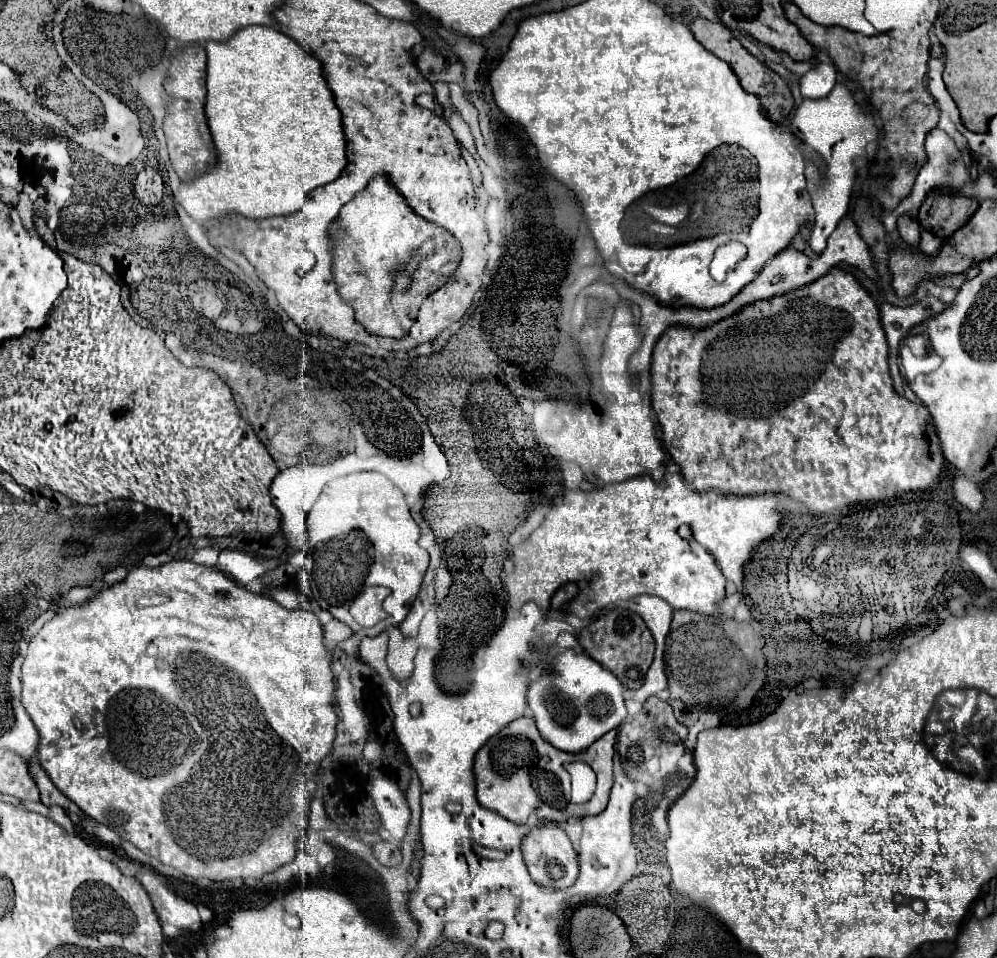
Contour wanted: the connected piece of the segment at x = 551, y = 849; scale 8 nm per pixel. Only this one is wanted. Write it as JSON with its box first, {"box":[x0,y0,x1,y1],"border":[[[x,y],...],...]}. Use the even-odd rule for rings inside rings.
{"box":[522,825,578,889],"border":[[[538,825],[522,841],[522,853],[530,877],[542,887],[566,889],[578,879],[578,853],[574,851],[568,835],[558,825]]]}

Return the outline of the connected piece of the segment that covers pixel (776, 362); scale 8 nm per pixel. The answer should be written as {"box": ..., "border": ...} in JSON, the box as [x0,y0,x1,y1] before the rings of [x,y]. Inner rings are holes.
{"box":[650,269,944,515],"border":[[[832,269],[822,279],[798,291],[790,291],[786,295],[778,295],[768,301],[750,303],[742,311],[738,311],[734,317],[722,319],[720,323],[714,323],[712,327],[706,327],[700,331],[690,329],[690,327],[678,327],[678,325],[670,327],[654,347],[650,371],[652,371],[652,409],[658,417],[664,449],[680,467],[684,481],[694,485],[696,491],[716,489],[720,493],[732,493],[732,495],[784,493],[784,495],[790,495],[794,501],[806,503],[810,513],[822,515],[822,513],[842,513],[848,505],[854,505],[858,501],[886,499],[886,497],[904,495],[908,491],[930,489],[940,479],[940,473],[944,469],[944,455],[942,455],[940,441],[936,437],[928,409],[906,401],[892,387],[892,379],[888,373],[888,343],[882,331],[878,303],[870,297],[870,293],[864,287],[860,287],[860,283],[850,273],[844,273],[840,269]],[[790,315],[796,317],[792,325],[790,325]],[[790,331],[796,337],[804,335],[804,339],[808,341],[802,341],[798,349],[796,345],[792,347],[788,341]],[[838,341],[844,341],[844,351],[840,351]]]}

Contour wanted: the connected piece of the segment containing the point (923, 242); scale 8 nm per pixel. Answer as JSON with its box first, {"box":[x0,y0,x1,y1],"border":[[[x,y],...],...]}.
{"box":[918,229,942,257],"border":[[[922,229],[922,233],[920,233],[920,241],[918,241],[918,249],[920,249],[924,255],[928,255],[928,257],[936,255],[936,251],[940,249],[940,245],[942,245],[942,241],[940,241],[934,233]]]}

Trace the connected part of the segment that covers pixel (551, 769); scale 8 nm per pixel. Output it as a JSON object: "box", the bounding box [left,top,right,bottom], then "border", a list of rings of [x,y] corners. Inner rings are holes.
{"box":[474,717,616,823],"border":[[[518,717],[508,723],[500,733],[496,733],[488,743],[476,753],[474,759],[474,781],[476,781],[476,799],[482,807],[502,815],[512,823],[526,823],[530,815],[538,821],[556,821],[566,823],[570,817],[582,819],[588,815],[598,815],[606,809],[610,799],[610,789],[614,783],[612,777],[612,757],[614,757],[614,743],[616,743],[616,729],[602,735],[598,741],[590,745],[590,749],[580,753],[566,753],[550,745],[538,733],[534,719]],[[566,761],[584,761],[588,763],[596,777],[596,791],[590,801],[580,805],[570,805],[568,797],[568,773],[562,767]]]}

